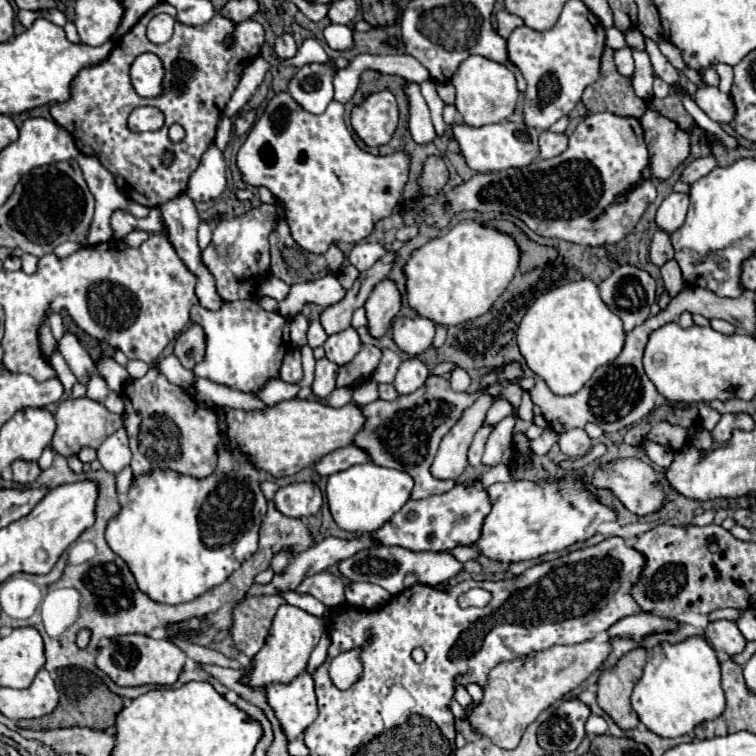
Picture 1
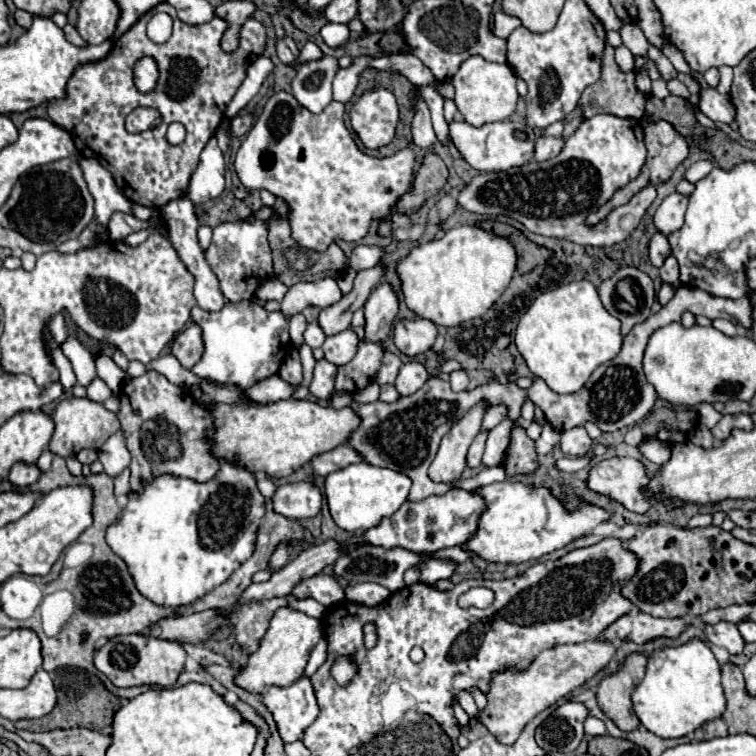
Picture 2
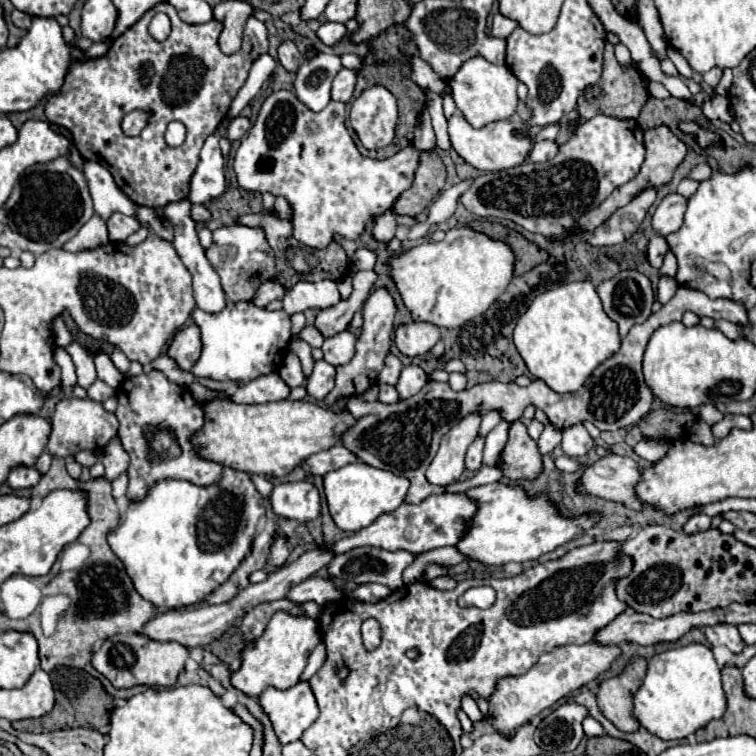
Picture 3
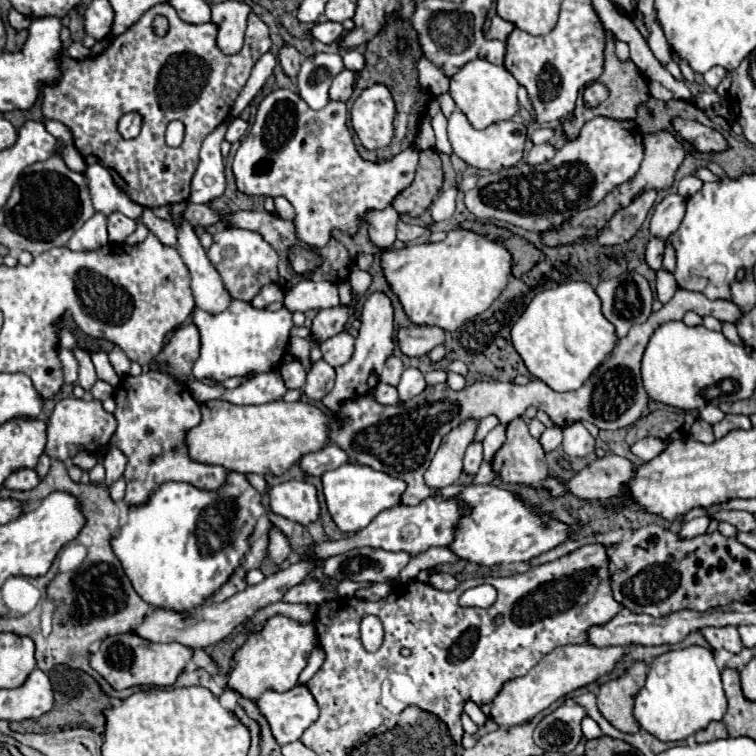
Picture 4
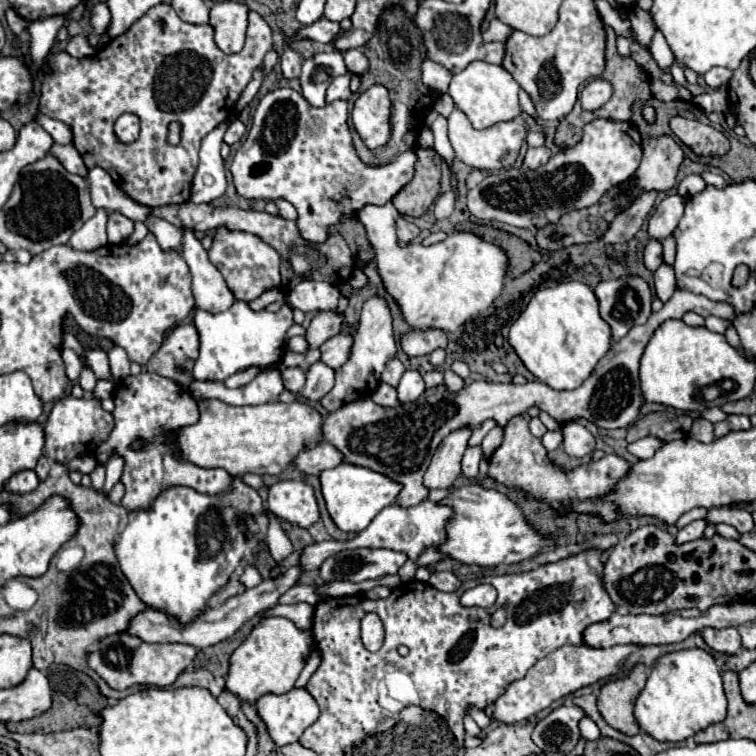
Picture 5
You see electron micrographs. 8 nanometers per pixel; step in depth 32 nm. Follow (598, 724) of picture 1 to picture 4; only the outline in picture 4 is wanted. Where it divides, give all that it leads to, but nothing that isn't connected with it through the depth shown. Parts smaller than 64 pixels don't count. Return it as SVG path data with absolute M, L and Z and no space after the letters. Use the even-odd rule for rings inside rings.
M586 716L586 718L582 720L582 732L584 732L586 738L600 738L600 736L602 736L600 726L598 726L590 716Z

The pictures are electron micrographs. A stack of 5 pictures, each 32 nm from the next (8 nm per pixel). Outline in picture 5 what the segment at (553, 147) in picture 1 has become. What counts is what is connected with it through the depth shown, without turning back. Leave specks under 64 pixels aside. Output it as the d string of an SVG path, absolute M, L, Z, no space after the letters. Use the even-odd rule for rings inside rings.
M538 146L538 148L530 148L524 156L524 168L538 168L540 164L546 164L550 160L552 152L546 146Z

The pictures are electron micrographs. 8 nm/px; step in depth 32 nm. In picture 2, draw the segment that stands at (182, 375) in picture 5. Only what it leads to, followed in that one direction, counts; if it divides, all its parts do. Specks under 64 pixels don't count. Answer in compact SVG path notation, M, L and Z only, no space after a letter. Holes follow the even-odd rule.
M188 324L174 340L172 354L180 360L184 368L192 368L196 362L200 362L204 354L204 340L202 340L202 328L198 324Z

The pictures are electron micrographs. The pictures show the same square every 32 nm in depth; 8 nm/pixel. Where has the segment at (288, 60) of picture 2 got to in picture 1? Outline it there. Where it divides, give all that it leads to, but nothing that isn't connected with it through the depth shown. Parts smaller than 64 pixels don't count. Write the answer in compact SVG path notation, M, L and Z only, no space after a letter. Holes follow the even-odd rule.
M282 34L282 36L278 36L276 42L274 42L274 52L276 52L276 56L280 56L280 58L290 58L290 56L296 54L296 50L298 50L298 46L296 46L292 34Z

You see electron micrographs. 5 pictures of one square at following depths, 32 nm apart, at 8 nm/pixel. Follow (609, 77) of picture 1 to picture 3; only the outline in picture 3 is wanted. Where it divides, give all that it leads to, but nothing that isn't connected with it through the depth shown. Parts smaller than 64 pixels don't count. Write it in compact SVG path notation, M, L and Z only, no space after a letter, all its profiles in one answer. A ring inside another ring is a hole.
M606 44L604 72L602 72L600 84L596 84L596 88L602 90L600 96L596 96L596 98L584 98L584 94L580 96L580 100L578 100L580 122L578 124L582 124L584 120L590 120L592 116L596 116L600 112L608 114L608 116L614 116L614 118L638 118L640 112L642 112L642 106L648 100L648 92L640 86L640 72L634 66L628 68L628 70L622 70L620 64L614 58L614 46L612 44Z

